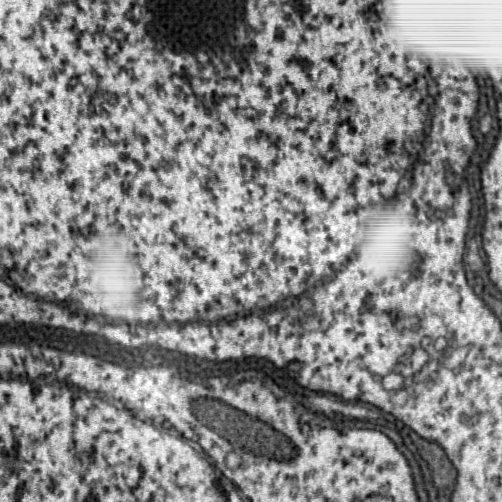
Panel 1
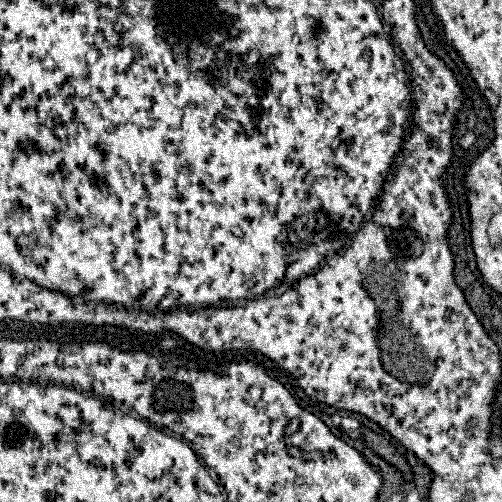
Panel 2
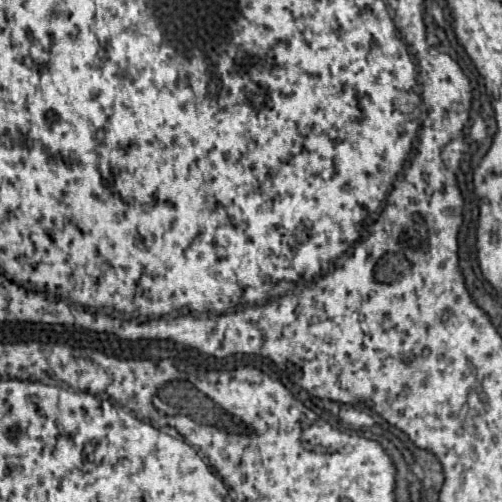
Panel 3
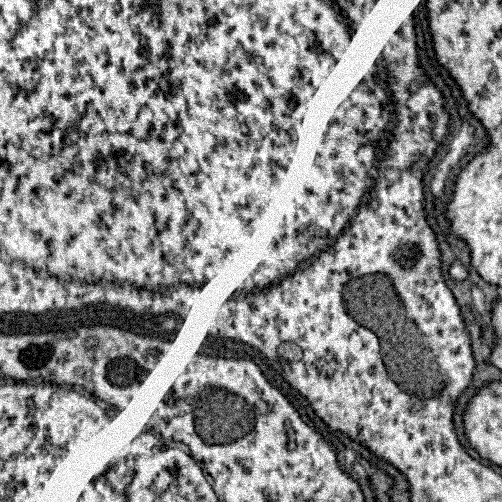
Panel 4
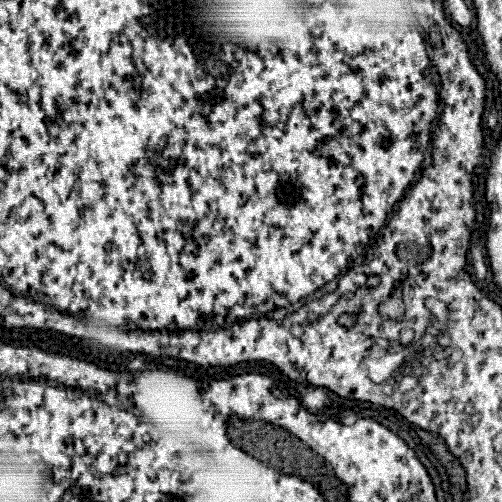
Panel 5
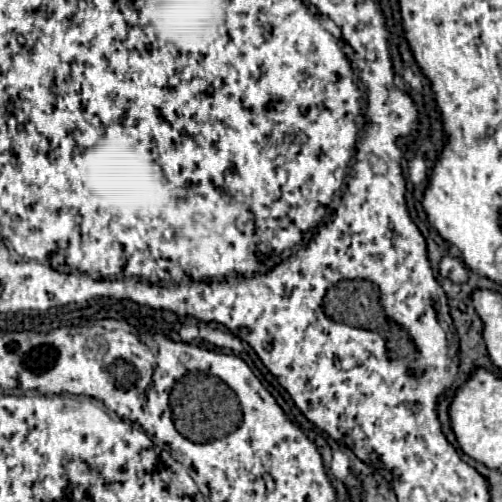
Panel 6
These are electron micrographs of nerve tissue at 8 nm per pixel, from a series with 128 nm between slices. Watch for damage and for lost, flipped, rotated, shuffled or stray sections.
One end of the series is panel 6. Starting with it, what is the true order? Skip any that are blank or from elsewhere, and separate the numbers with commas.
6, 4, 2, 3, 1, 5

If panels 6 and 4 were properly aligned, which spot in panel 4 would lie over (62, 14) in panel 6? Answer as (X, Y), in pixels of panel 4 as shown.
(57, 11)

